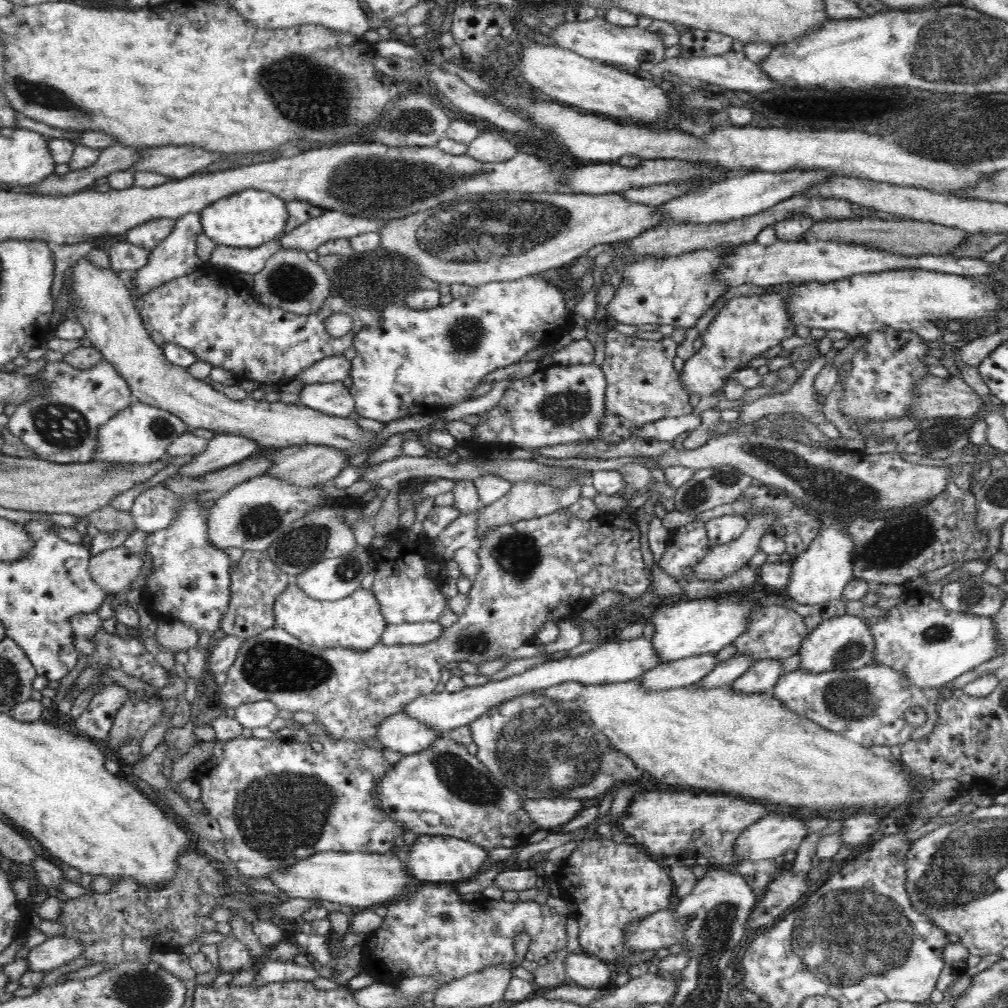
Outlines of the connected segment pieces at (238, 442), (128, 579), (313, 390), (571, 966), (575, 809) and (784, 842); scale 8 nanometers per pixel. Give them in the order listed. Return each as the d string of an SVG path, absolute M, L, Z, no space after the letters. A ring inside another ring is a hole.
M220 433L212 437L206 450L193 457L192 462L181 466L178 476L200 478L203 474L230 466L253 456L263 449L252 438L230 433Z
M124 545L91 556L89 562L89 573L94 584L106 594L114 595L128 592L132 584L140 578L142 568L142 558Z
M342 380L306 384L299 395L301 404L330 416L346 418L355 412L355 400Z
M586 951L572 953L565 960L565 971L568 982L582 988L602 988L612 984L610 968L600 958Z
M564 798L524 799L523 808L540 829L552 831L577 818L584 810L584 801Z
M765 816L754 822L735 838L736 862L782 859L788 850L796 851L808 836L807 822L794 816Z

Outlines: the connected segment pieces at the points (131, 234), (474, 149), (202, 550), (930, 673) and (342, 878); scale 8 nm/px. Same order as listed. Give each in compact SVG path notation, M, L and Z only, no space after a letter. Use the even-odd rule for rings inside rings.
M164 218L149 220L145 224L132 228L126 233L124 240L150 251L161 244L174 231L175 222L175 219Z
M495 132L479 133L468 144L468 156L487 163L498 163L514 158L516 146Z
M178 496L180 506L176 512L176 520L172 526L162 528L147 536L146 552L152 556L153 573L149 576L144 587L141 603L151 611L157 619L165 621L182 621L182 623L194 628L198 634L209 634L220 629L220 619L226 614L231 590L231 576L229 575L232 561L223 549L212 546L207 541L208 509L200 509L198 502Z
M906 591L906 600L900 601L886 611L883 618L870 623L869 631L875 640L873 662L871 664L883 664L893 668L896 672L906 675L906 679L912 682L914 687L920 689L942 687L947 682L956 680L964 672L972 670L975 666L988 662L994 657L1003 654L1001 644L997 640L995 624L991 617L970 615L948 610L940 599L934 599L925 591Z
M390 850L385 853L316 852L282 872L270 872L266 878L270 878L287 898L329 900L334 904L368 910L397 897L398 894L413 890L418 882L412 875L407 865Z

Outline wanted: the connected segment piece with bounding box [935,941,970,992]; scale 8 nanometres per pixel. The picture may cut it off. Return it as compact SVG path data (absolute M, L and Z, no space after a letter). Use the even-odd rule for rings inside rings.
M947 942L944 945L944 970L942 970L939 976L937 985L935 988L944 992L946 988L954 984L960 976L964 976L970 970L967 968L967 958L969 957L969 950L961 943Z

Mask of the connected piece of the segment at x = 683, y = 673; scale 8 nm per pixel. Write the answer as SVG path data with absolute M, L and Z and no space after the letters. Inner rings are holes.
M702 654L668 663L658 663L647 670L638 680L644 691L659 692L683 688L696 684L696 681L706 678L713 666L720 661L715 654Z

